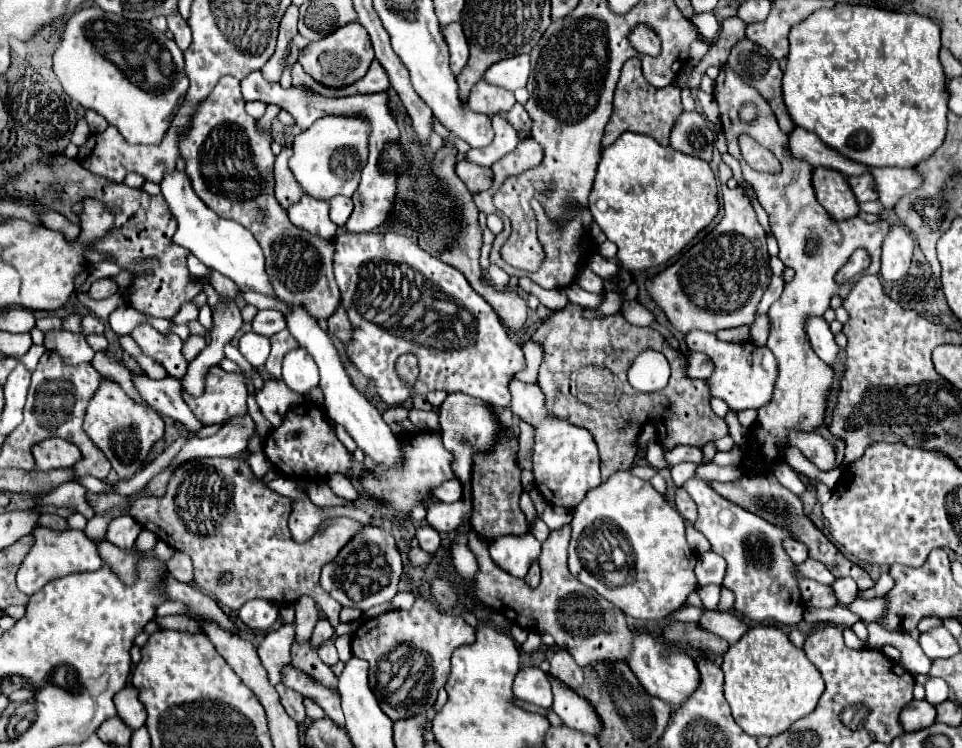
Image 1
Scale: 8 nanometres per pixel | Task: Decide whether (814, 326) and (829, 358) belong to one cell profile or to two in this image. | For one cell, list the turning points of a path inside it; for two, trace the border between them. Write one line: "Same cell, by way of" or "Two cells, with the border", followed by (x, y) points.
Same cell, by way of (823, 341)

